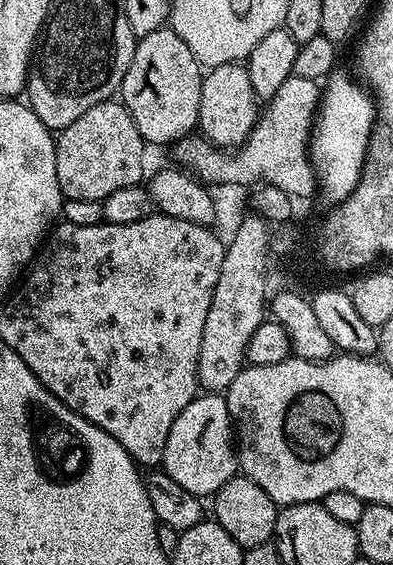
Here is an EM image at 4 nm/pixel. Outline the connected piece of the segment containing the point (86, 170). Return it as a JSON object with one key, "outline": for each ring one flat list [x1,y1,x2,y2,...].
{"outline":[[119,100,103,101,78,115,70,127,59,130,55,143,58,187,67,200,90,199,103,203,114,191,145,180,146,142,138,127,134,127,130,111]]}

